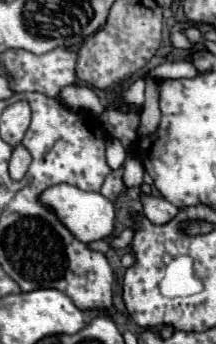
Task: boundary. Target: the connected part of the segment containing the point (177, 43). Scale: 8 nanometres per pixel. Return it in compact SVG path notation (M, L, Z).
M172 32L170 34L170 41L175 48L189 51L194 50L194 43L190 42L181 32Z

